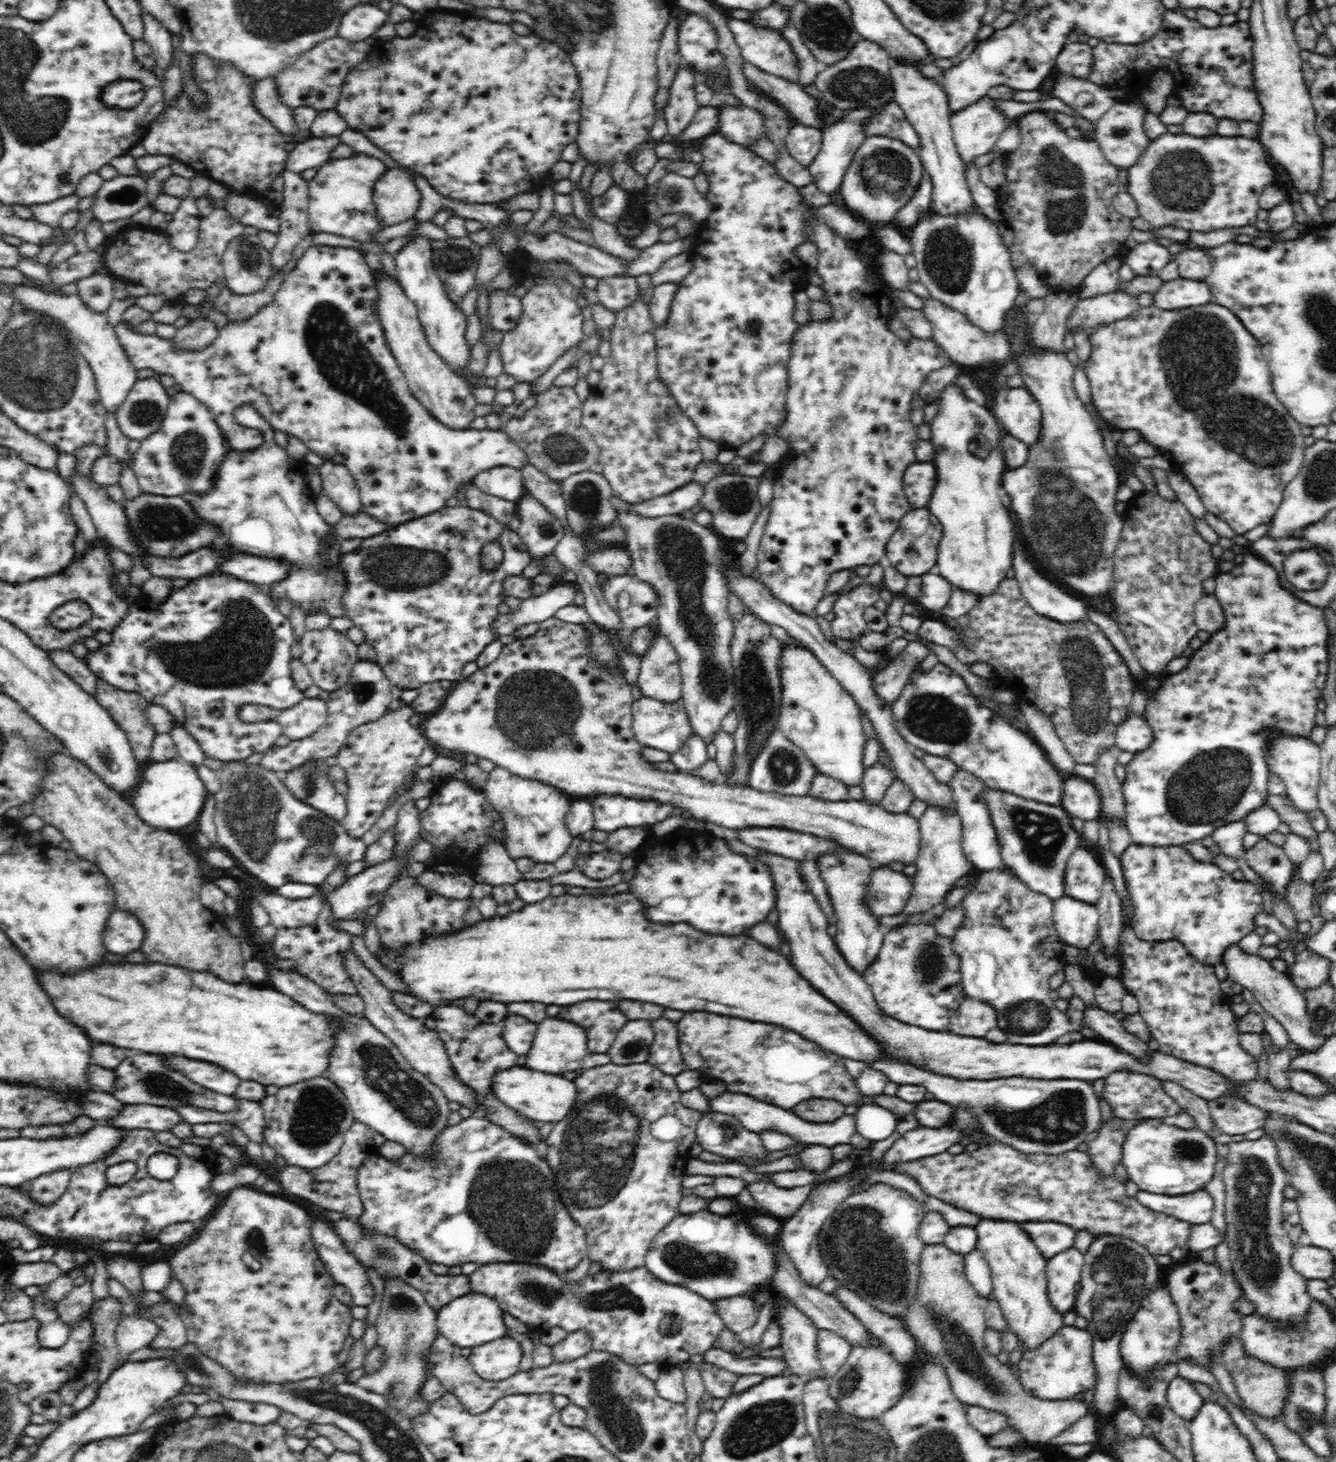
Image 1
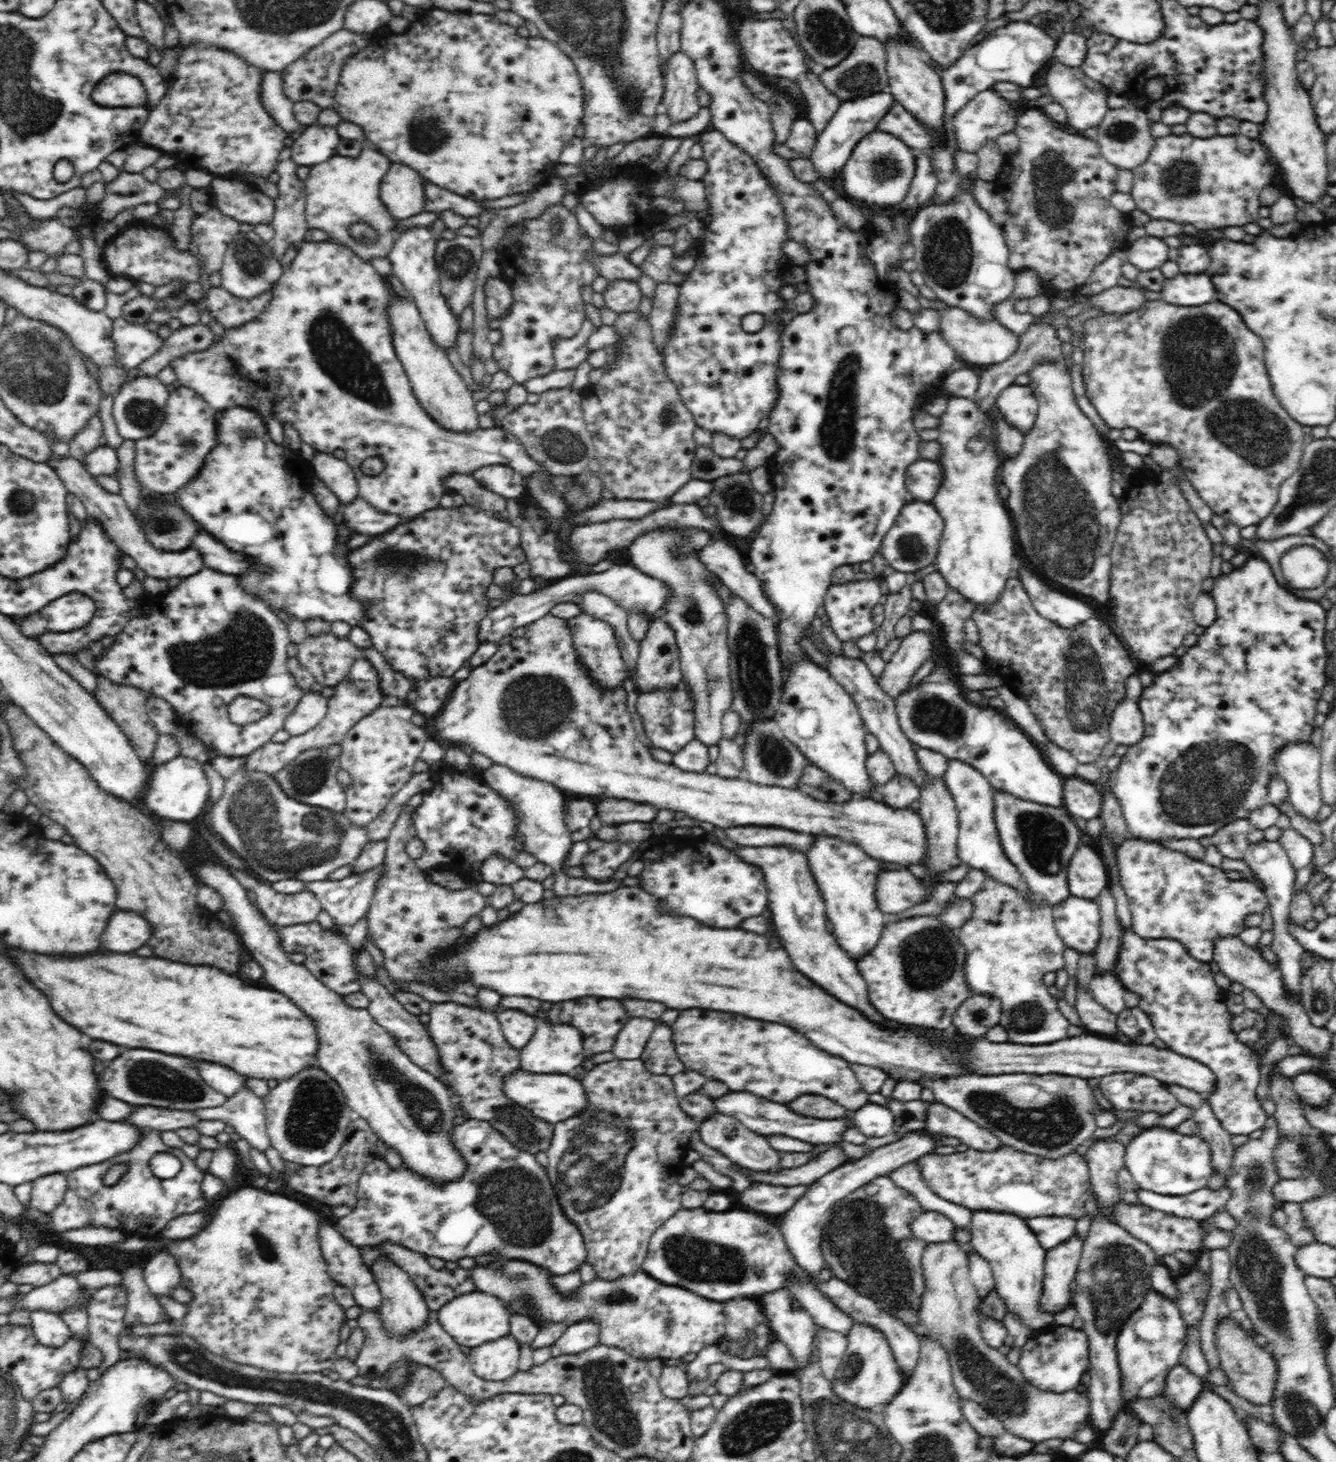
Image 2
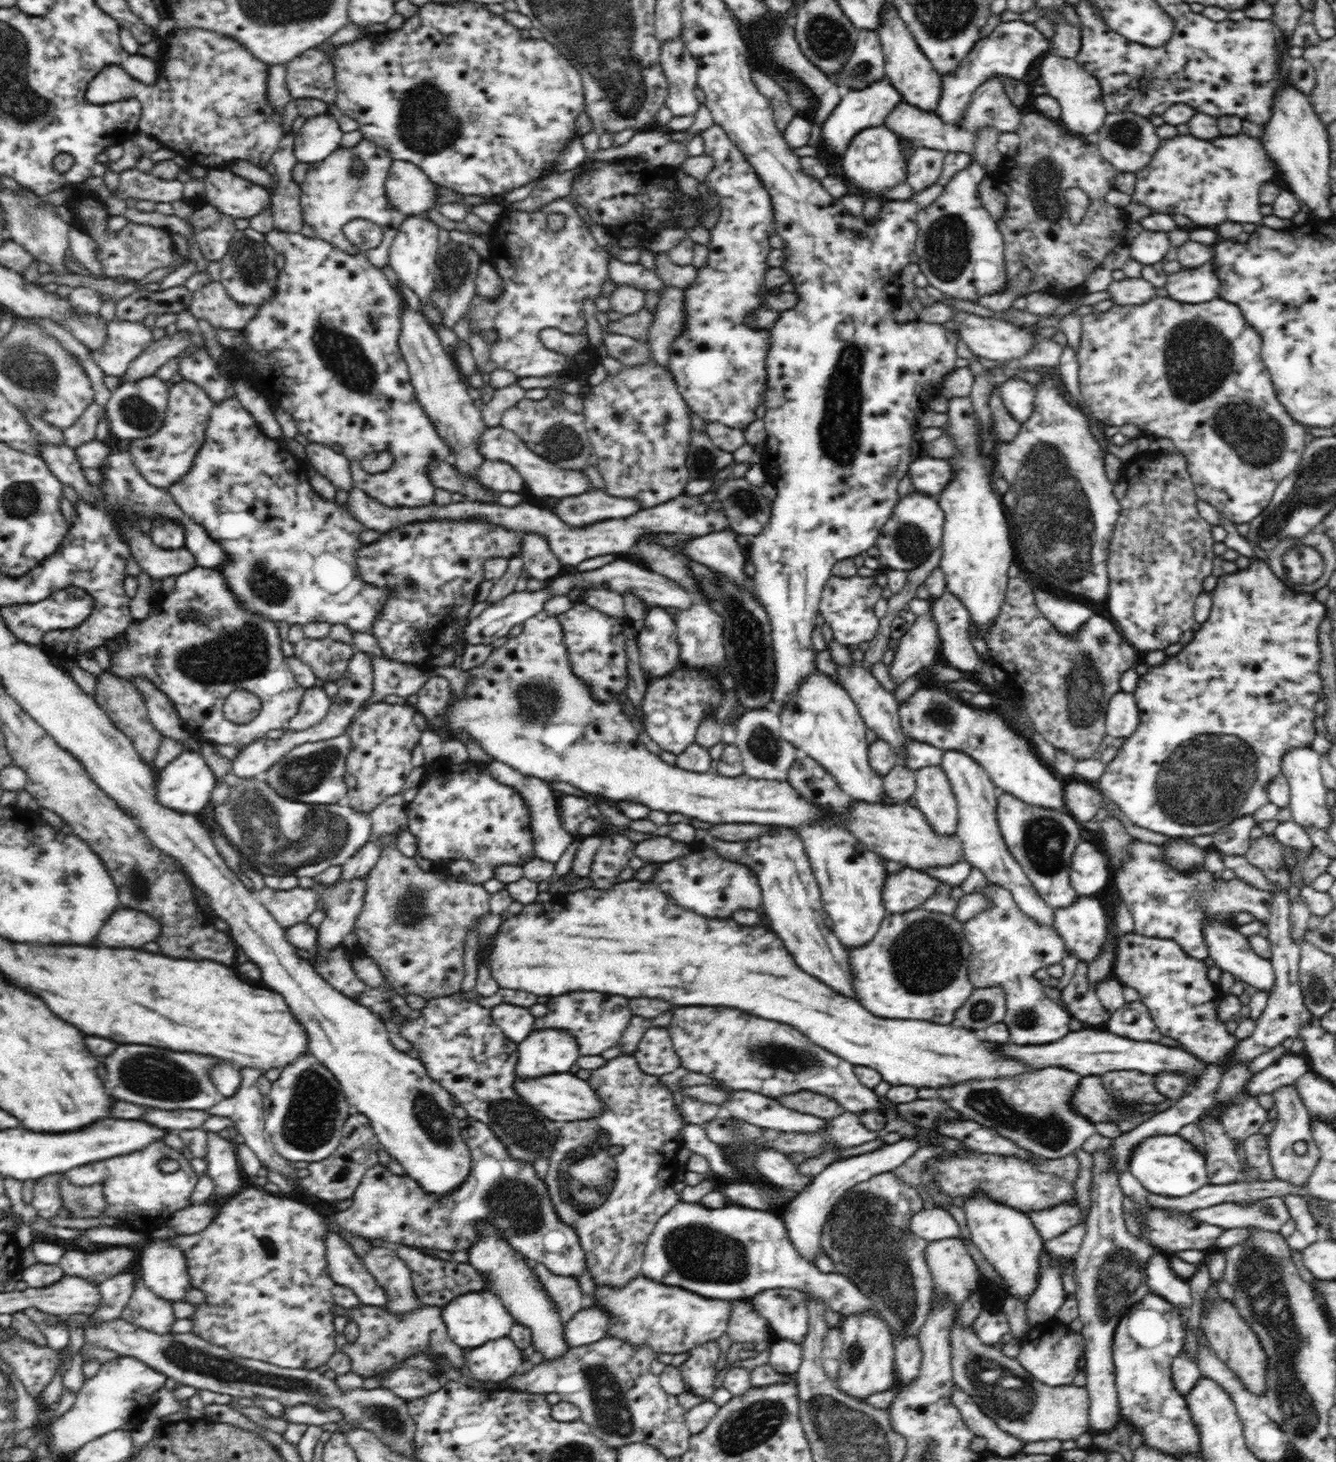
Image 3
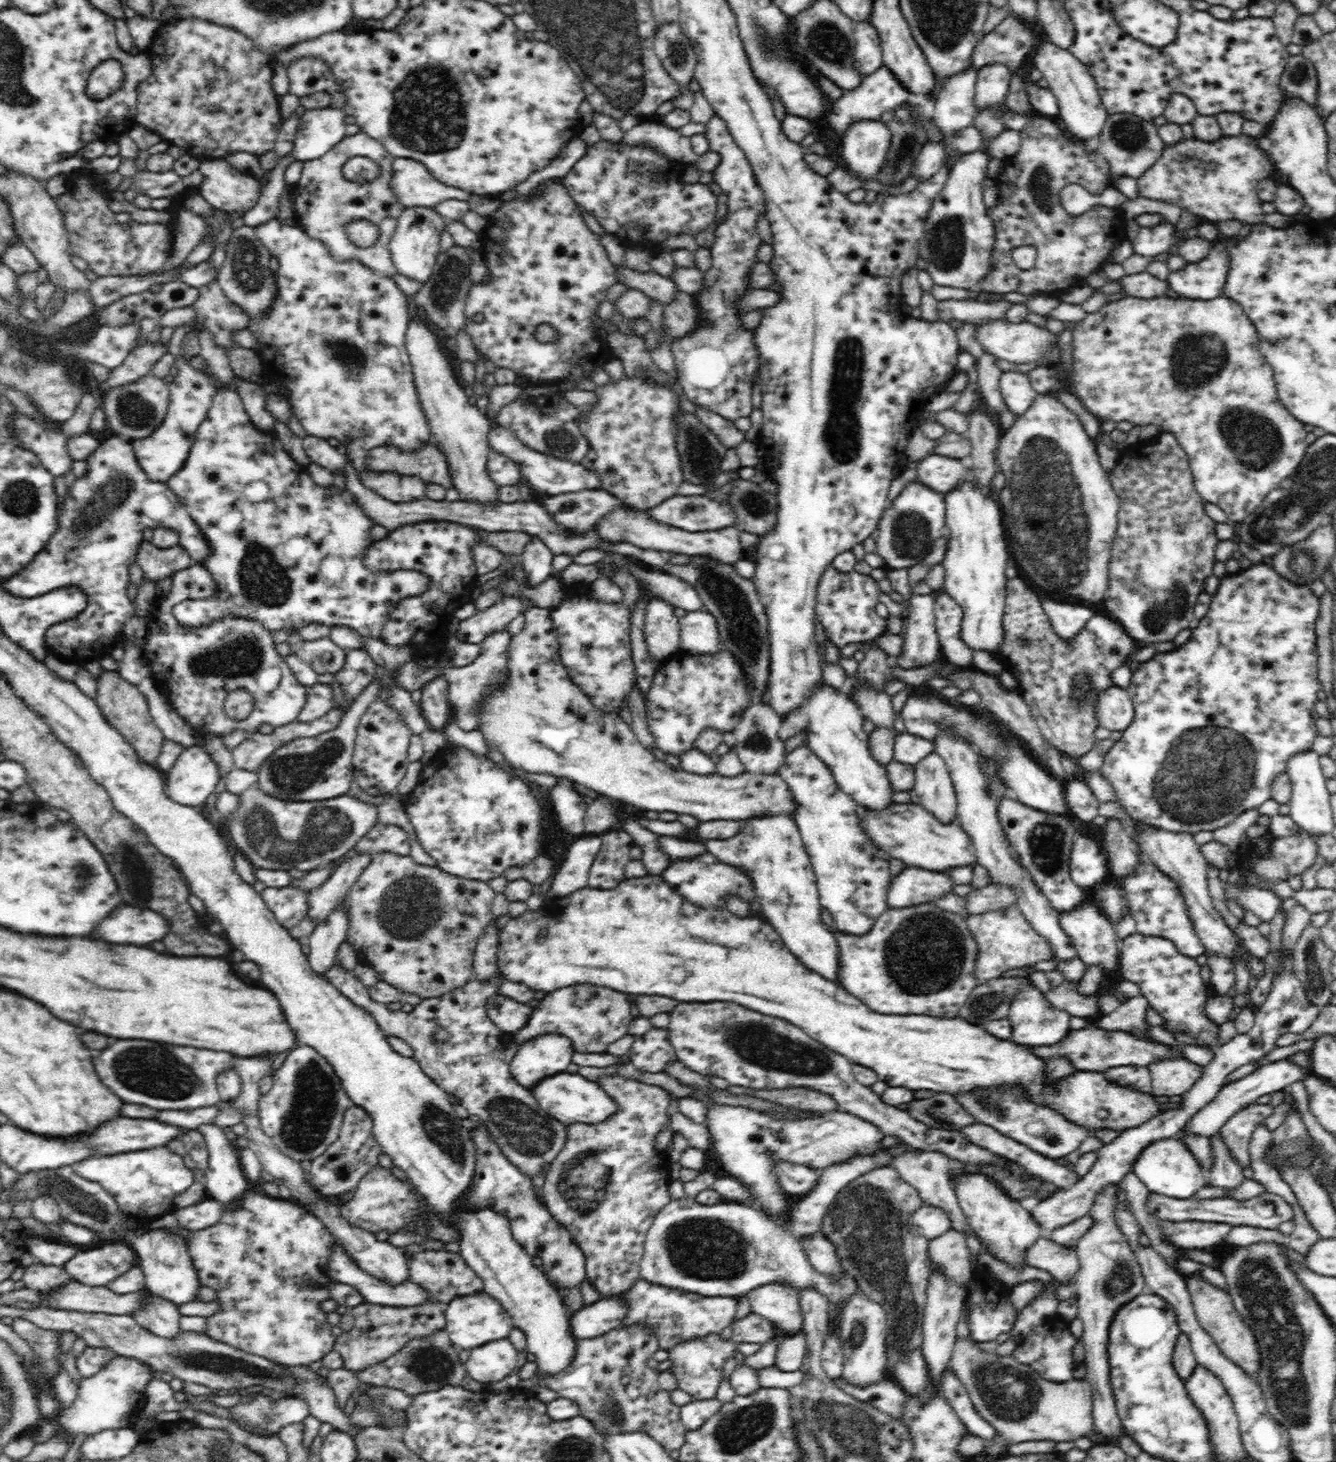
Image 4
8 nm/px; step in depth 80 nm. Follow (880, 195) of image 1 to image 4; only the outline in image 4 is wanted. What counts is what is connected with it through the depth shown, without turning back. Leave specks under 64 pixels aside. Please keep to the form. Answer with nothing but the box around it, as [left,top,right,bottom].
[841,119,892,181]

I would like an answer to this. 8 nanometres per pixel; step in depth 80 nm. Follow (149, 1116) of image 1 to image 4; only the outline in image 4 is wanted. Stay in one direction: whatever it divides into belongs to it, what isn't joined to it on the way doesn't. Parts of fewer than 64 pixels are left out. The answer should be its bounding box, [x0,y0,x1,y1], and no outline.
[154,1105,219,1130]

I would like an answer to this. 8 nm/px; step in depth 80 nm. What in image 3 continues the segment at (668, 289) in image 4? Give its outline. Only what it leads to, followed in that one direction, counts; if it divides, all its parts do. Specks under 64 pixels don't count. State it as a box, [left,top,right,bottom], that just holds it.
[608,258,667,292]

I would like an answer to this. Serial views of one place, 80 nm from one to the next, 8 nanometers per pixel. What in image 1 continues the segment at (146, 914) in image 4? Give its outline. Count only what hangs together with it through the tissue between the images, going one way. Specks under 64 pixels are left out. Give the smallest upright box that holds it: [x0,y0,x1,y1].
[104,909,144,954]

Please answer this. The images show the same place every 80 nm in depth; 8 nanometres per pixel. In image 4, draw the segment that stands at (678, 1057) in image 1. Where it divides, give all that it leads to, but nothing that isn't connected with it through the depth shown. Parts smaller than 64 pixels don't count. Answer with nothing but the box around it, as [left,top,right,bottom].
[628,1027,678,1074]

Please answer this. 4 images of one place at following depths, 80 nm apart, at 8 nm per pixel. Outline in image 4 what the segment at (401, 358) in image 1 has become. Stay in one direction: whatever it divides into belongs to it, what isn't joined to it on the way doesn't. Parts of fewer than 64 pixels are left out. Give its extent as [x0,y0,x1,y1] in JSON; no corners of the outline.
[405,316,500,503]

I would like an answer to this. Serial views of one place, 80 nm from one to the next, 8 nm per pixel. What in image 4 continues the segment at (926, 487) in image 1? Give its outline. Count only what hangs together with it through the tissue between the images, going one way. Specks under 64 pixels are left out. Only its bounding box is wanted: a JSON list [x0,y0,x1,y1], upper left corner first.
[917,453,971,493]

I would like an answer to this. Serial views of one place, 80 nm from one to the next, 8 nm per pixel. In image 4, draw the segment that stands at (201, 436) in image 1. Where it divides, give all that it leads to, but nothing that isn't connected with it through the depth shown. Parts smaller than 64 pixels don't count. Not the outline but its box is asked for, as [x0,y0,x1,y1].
[130,325,216,483]

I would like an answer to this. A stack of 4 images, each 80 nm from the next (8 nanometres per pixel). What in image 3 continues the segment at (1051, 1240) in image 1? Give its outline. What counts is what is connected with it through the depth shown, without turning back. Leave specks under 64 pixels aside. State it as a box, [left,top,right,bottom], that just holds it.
[1029,1198,1083,1242]

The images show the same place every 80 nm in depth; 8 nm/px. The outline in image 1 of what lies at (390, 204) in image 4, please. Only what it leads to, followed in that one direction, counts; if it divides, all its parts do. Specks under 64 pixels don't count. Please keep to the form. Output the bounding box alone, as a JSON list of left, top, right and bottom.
[308,155,388,242]

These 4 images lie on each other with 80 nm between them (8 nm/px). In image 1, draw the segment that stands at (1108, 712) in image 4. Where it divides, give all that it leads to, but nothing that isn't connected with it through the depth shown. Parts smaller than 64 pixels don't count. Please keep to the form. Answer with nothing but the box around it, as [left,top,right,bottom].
[1116,710,1154,752]

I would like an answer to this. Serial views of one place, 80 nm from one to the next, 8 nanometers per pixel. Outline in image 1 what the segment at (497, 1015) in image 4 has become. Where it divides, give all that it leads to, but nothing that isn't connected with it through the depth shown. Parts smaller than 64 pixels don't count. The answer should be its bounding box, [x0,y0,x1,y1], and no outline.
[502,1014,536,1057]

